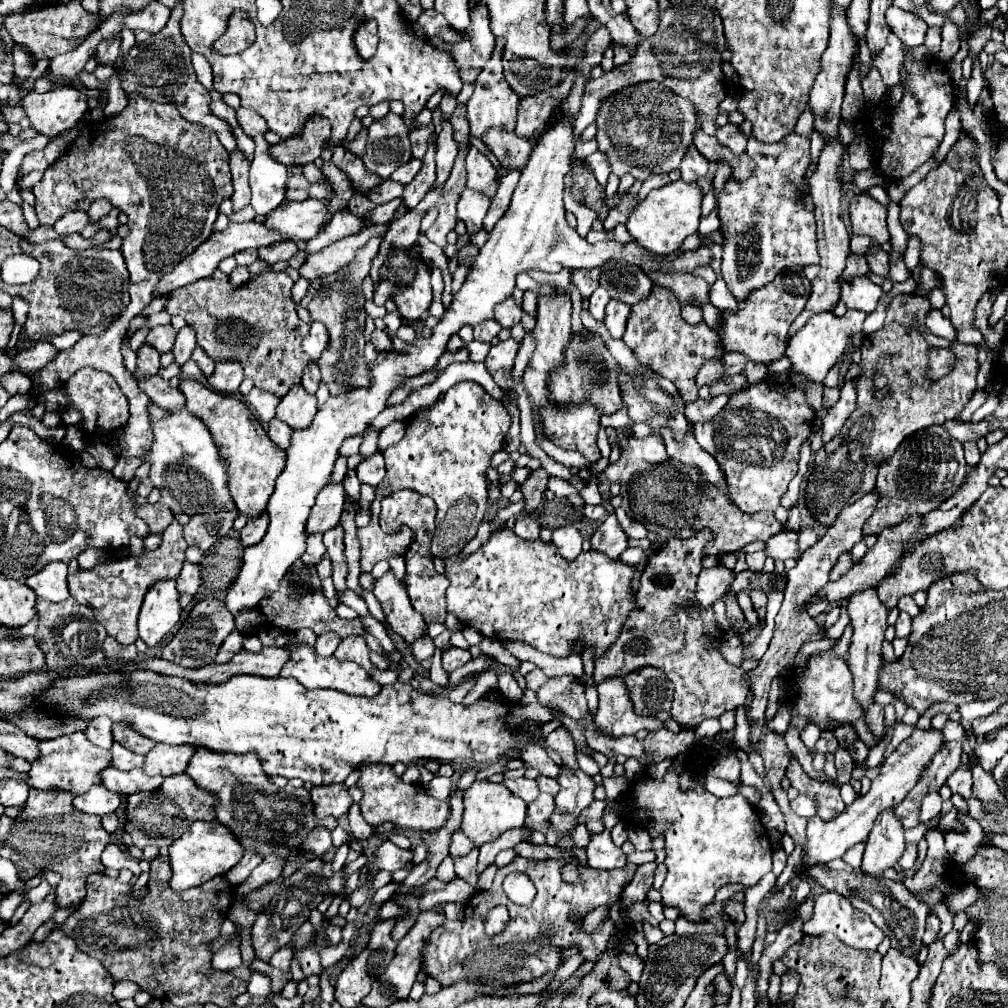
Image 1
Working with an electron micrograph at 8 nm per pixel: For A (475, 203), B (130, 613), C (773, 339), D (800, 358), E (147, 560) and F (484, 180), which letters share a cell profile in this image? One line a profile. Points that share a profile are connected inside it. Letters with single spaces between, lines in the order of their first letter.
A
B E
C
D
F

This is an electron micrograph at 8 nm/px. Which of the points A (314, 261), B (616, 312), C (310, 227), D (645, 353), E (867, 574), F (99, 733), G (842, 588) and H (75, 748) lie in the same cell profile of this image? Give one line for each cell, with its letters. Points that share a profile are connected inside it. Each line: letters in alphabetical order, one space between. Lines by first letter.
A
B
C
D
E G
F
H

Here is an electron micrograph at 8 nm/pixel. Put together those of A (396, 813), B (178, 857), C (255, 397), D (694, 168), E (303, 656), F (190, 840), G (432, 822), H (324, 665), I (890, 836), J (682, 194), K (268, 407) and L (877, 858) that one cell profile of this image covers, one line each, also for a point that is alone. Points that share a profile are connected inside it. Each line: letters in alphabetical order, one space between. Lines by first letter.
A G
B F
C K
D
E H
I L
J

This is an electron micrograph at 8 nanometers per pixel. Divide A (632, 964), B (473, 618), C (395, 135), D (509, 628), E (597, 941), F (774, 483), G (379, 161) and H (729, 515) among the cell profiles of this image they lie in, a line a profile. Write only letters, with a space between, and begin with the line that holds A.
A
B D
C G
E
F
H

